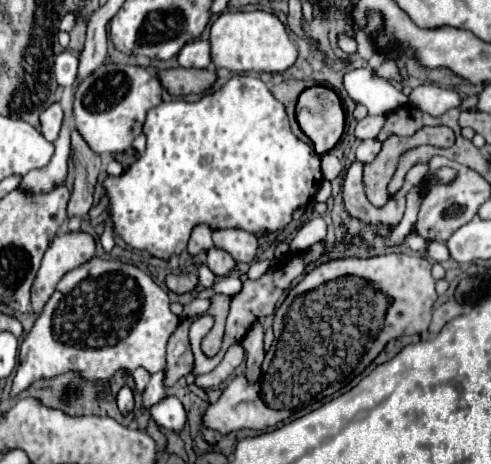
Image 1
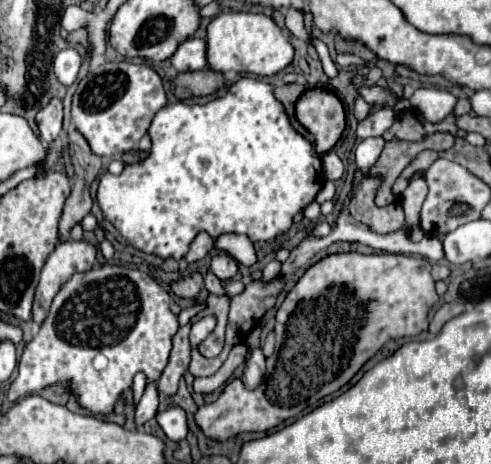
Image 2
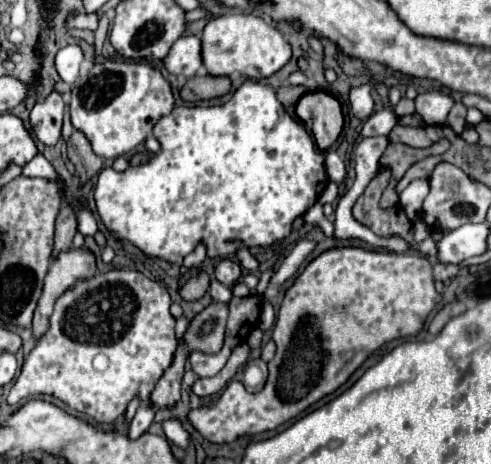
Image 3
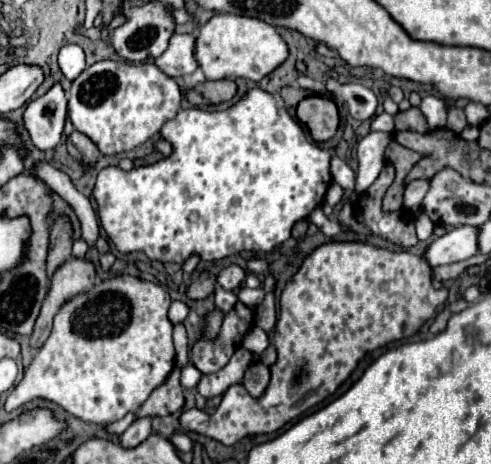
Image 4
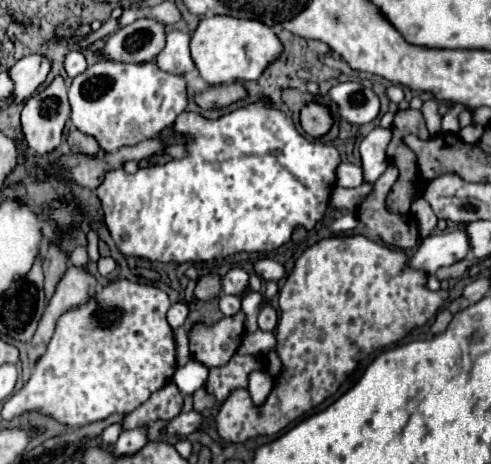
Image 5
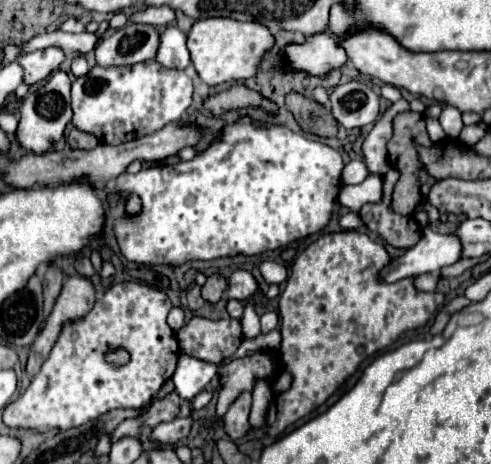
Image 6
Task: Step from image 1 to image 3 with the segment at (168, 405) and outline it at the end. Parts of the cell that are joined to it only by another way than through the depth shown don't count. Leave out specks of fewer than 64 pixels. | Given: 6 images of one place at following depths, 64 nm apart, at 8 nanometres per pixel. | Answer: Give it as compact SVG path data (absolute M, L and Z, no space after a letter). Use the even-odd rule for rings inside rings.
M170 418L170 420L164 420L162 422L162 428L164 428L164 434L170 442L178 444L180 448L186 448L188 446L188 432L184 430L182 422L178 418Z

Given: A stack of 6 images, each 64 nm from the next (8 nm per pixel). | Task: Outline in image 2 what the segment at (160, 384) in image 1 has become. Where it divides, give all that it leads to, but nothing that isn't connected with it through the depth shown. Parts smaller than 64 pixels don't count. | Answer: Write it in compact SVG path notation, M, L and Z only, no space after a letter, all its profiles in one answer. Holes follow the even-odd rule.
M150 382L136 408L136 424L142 426L146 420L154 418L156 410L158 410L158 386L156 386L156 382Z

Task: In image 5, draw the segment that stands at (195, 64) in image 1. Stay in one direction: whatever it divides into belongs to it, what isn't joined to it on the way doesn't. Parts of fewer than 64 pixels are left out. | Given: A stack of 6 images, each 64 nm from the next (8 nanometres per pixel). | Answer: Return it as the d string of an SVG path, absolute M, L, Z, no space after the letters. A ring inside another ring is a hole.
M168 32L166 36L166 48L158 54L156 58L156 64L168 72L168 74L186 74L186 72L192 72L196 66L194 66L194 60L190 56L190 34L184 34L184 32Z

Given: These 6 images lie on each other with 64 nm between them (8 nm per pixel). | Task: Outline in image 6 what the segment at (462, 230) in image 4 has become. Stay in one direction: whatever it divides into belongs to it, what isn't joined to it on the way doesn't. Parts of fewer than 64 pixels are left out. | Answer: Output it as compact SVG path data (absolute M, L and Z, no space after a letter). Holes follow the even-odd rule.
M424 228L420 242L416 246L412 246L406 254L394 258L392 264L388 268L384 268L382 278L386 282L396 282L396 280L410 278L410 276L420 276L420 274L426 274L426 272L436 274L436 272L440 272L440 268L450 266L450 264L458 262L460 258L462 258L462 242L456 234L438 234L438 232L432 232L430 228Z

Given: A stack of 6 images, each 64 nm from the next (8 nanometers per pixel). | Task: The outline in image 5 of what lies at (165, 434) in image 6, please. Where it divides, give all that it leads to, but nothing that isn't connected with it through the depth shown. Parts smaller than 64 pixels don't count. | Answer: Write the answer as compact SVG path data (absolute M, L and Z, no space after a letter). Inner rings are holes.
M192 410L192 412L182 412L182 414L178 414L172 422L170 422L170 426L168 426L168 434L176 434L176 436L188 436L190 432L194 432L194 430L198 430L200 428L200 424L202 424L202 416L196 412L196 410Z

